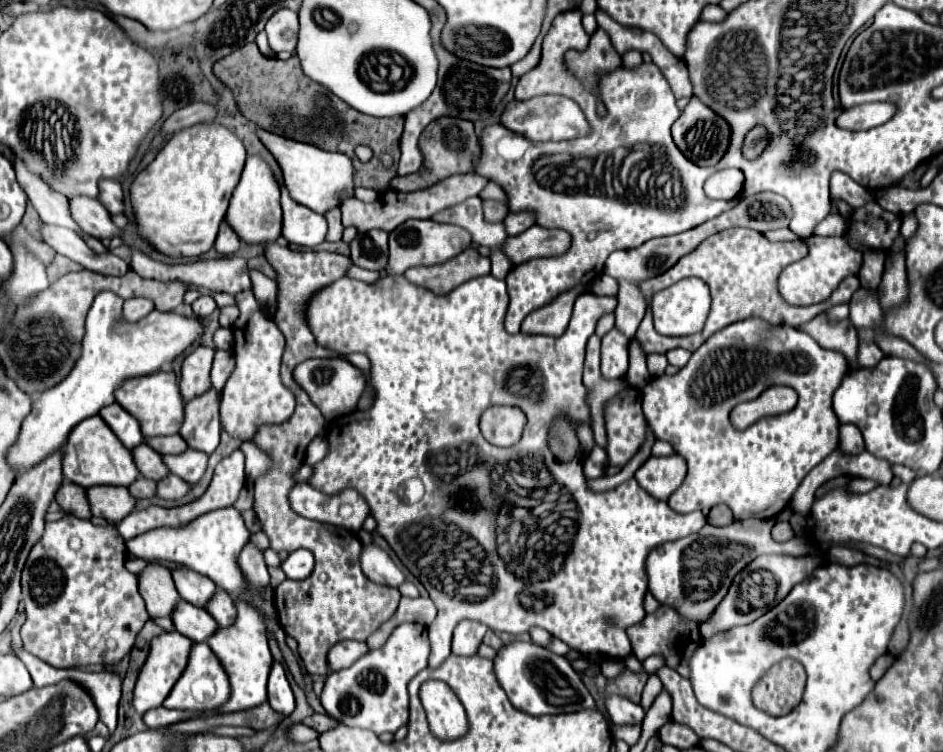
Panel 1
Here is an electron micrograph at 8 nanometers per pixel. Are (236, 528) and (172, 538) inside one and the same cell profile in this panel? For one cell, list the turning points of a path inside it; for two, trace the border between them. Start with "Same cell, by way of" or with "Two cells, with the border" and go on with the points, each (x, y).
Same cell, by way of (226, 558)

